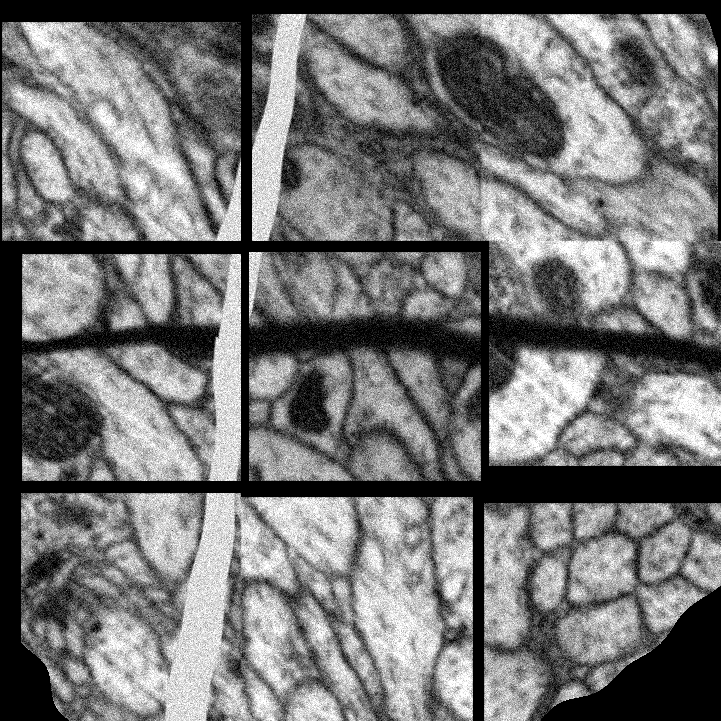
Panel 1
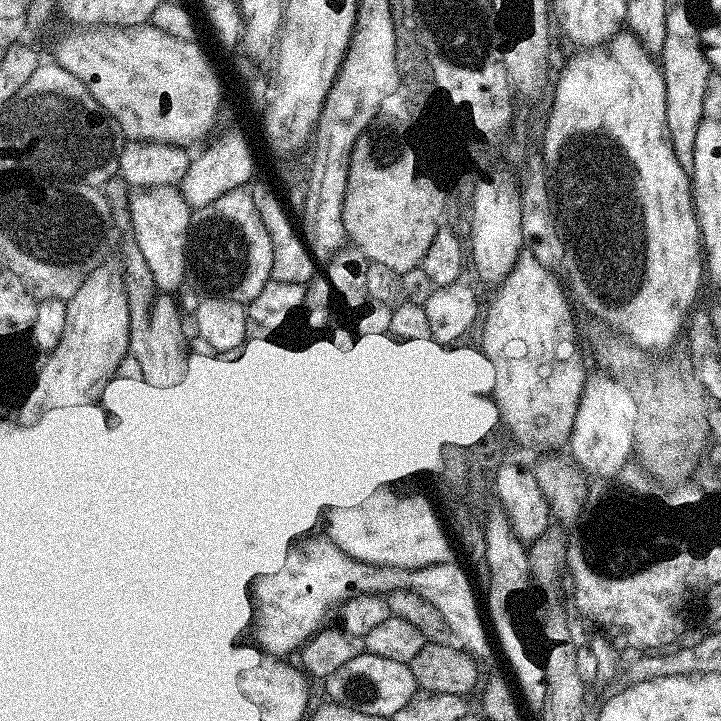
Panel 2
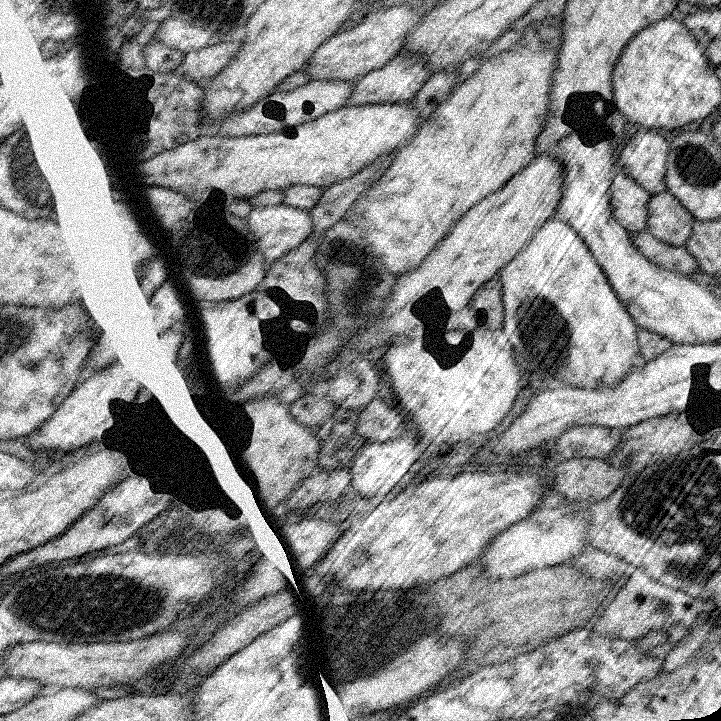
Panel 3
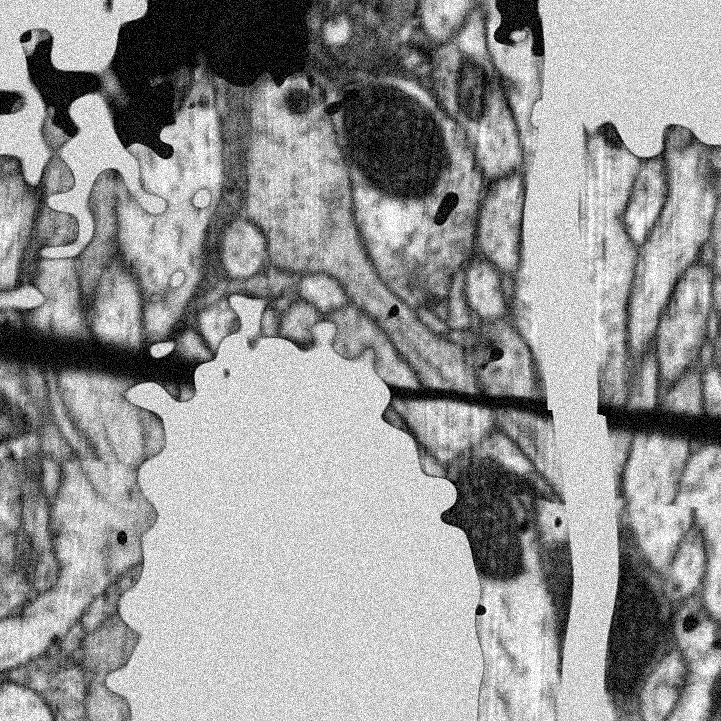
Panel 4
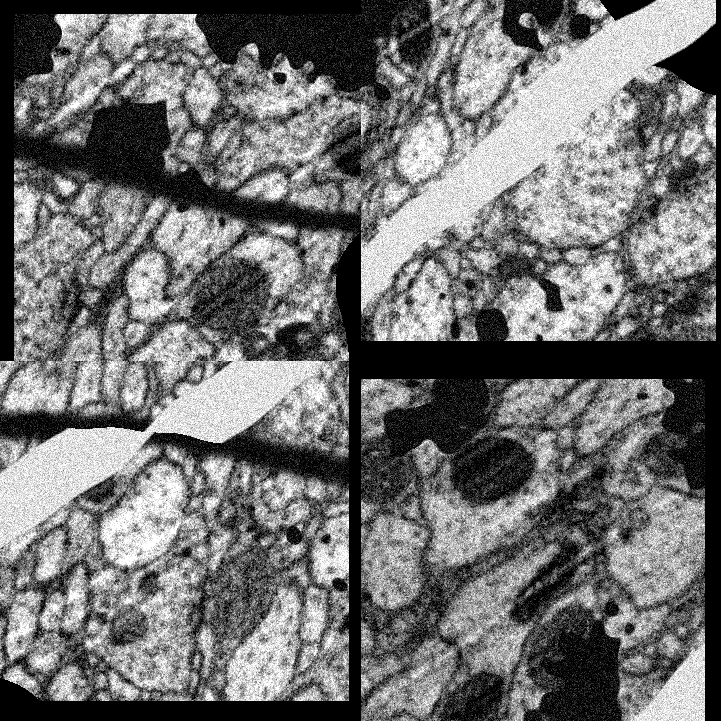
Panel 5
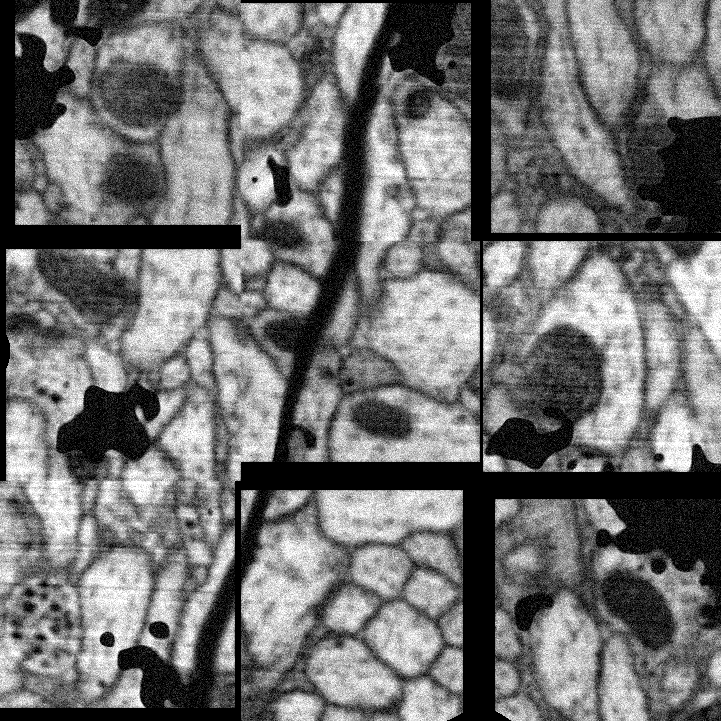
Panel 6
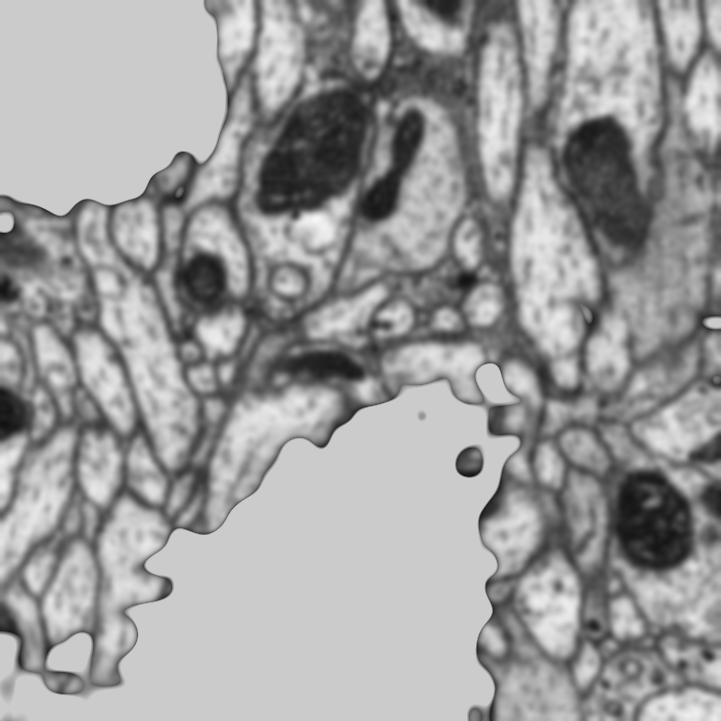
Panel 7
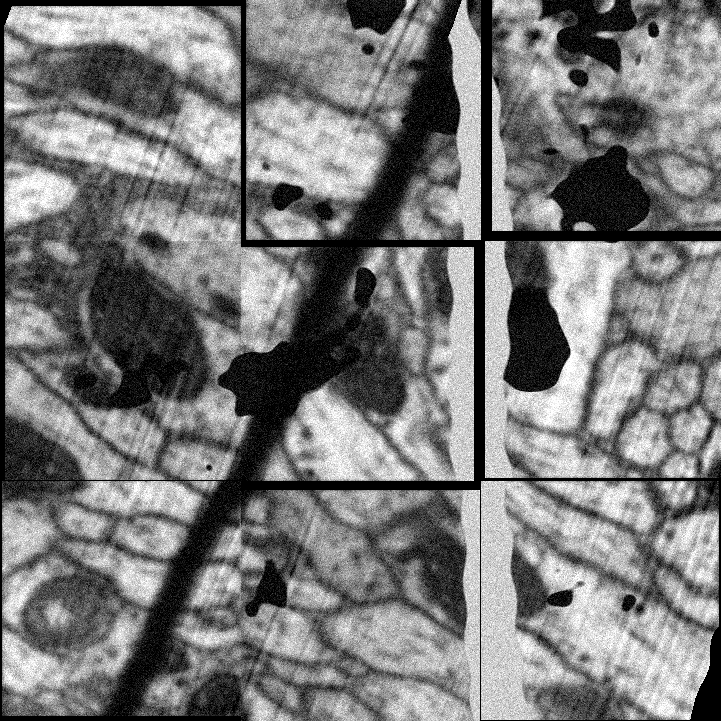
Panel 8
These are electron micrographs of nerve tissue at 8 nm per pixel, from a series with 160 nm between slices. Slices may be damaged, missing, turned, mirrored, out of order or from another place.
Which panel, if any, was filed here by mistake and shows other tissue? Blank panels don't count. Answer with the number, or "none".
5

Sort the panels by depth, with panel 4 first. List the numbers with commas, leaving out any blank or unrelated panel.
4, 8, 7, 3, 2, 1, 6

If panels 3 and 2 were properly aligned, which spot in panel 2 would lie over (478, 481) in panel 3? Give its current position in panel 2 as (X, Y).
(510, 364)

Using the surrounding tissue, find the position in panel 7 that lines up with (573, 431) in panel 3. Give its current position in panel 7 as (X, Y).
(541, 476)

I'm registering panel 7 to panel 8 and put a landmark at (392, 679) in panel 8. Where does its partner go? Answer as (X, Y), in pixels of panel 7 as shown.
(88, 532)

